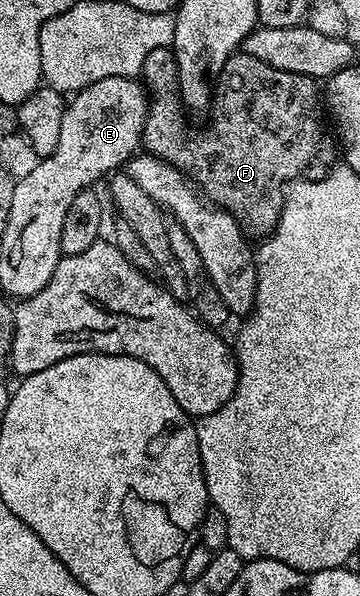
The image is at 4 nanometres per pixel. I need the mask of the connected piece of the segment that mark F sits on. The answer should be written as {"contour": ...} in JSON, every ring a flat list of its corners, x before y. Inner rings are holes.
{"contour":[[171,47,154,49,149,53,141,79,149,96,142,150,173,165,186,175,199,188,203,198,231,214,248,237,266,237,275,230,281,217,285,192,292,183,304,179,320,179,336,166,337,139,325,114,320,84,301,73,285,73,285,69,273,69,273,65,265,65,265,61,257,61,257,57,242,53,231,55,229,61,225,61,225,69,215,85,215,98,211,101,209,112,211,124,207,131,191,131,187,124,189,115,179,95,177,65]]}

